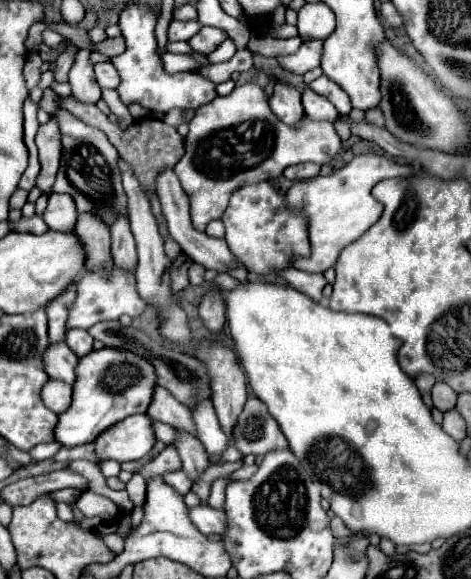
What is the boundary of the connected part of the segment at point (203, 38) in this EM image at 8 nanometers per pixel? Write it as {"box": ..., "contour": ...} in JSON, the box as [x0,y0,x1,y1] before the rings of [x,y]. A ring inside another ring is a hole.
{"box":[188,27,228,55],"contour":[[[202,27],[188,43],[190,47],[196,51],[196,53],[202,53],[202,55],[210,55],[228,35],[222,31],[222,29],[216,29],[216,27]]]}

